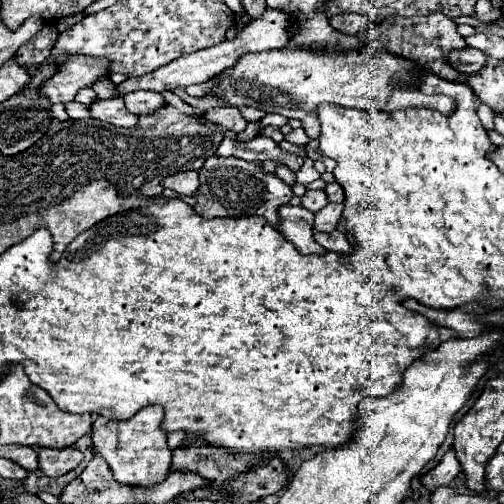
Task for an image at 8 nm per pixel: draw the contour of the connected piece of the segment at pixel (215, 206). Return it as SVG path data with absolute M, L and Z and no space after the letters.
M212 156L204 162L200 174L200 188L196 190L196 214L202 218L218 218L218 216L262 216L268 224L278 224L278 208L288 204L292 198L292 188L286 186L278 176L270 176L262 170L258 162L244 162L240 158L220 158Z

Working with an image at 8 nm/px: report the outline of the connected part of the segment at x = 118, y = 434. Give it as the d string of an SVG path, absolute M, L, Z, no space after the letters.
M148 406L142 408L138 414L134 414L130 420L108 420L98 416L92 426L92 444L94 452L100 454L114 478L118 482L130 484L130 486L152 486L156 482L162 482L170 470L170 458L172 452L166 446L166 434L160 428L160 422L164 418L164 410L160 406Z

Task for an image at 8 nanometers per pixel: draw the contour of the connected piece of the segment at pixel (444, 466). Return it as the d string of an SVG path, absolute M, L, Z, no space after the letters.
M448 450L448 452L442 456L440 464L438 464L436 468L432 468L432 472L428 472L428 474L422 476L422 486L424 486L426 490L434 492L434 490L440 488L440 486L450 486L452 480L454 480L458 474L460 474L460 464L458 464L458 460L456 460L456 456L454 456L454 450Z

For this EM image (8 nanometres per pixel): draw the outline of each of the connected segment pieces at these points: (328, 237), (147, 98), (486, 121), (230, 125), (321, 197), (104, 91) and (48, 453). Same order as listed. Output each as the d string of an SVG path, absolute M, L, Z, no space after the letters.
M314 230L314 240L322 246L322 248L326 248L326 250L332 250L332 252L340 252L340 254L346 254L346 250L348 250L348 240L346 240L346 236L342 234L342 232L338 232L338 230L334 230L334 232L318 232L318 230Z
M138 90L138 92L128 92L122 96L126 110L132 114L142 114L142 112L152 112L158 110L160 106L164 106L164 96L158 92L150 92L150 90Z
M484 104L478 106L478 118L480 118L484 130L494 130L494 114L492 114L492 110L488 110L488 106L484 106Z
M226 106L226 108L212 108L204 114L210 122L216 122L216 124L222 124L224 128L228 130L234 130L234 132L242 132L246 128L246 120L244 116L240 114L238 108L234 106Z
M306 190L306 194L302 196L302 208L310 210L310 212L318 212L320 208L324 208L328 204L328 198L322 190Z
M100 78L92 88L98 94L98 98L112 98L112 96L116 96L116 86L108 78Z
M66 446L66 448L38 448L38 462L40 462L40 470L46 476L64 476L66 472L74 470L84 454L74 448L74 446Z

